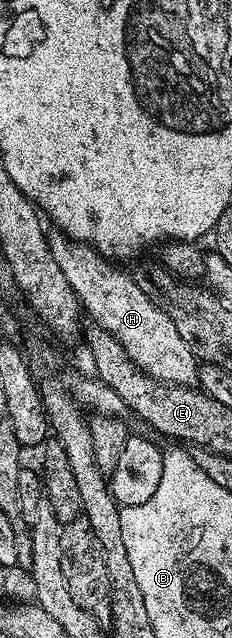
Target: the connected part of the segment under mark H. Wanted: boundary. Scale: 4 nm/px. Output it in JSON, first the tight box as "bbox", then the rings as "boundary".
{"bbox":[47,231,197,386],"boundary":[[[52,231],[47,237],[49,250],[77,294],[82,311],[91,315],[91,324],[113,334],[125,354],[147,376],[163,384],[191,386],[197,380],[197,352],[185,342],[184,329],[173,326],[173,318],[155,304],[134,275],[126,276],[114,263],[100,256],[89,244],[70,240],[64,232]]]}

